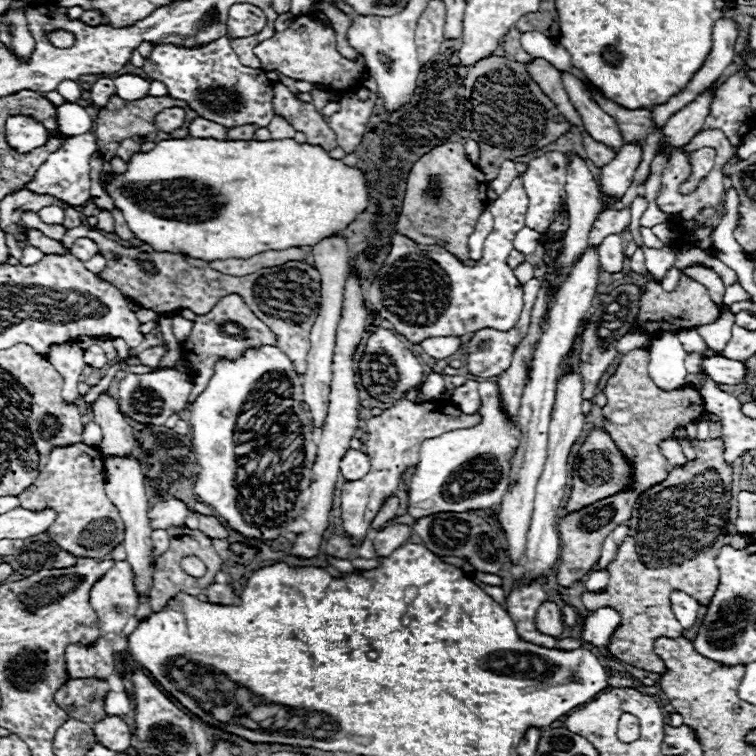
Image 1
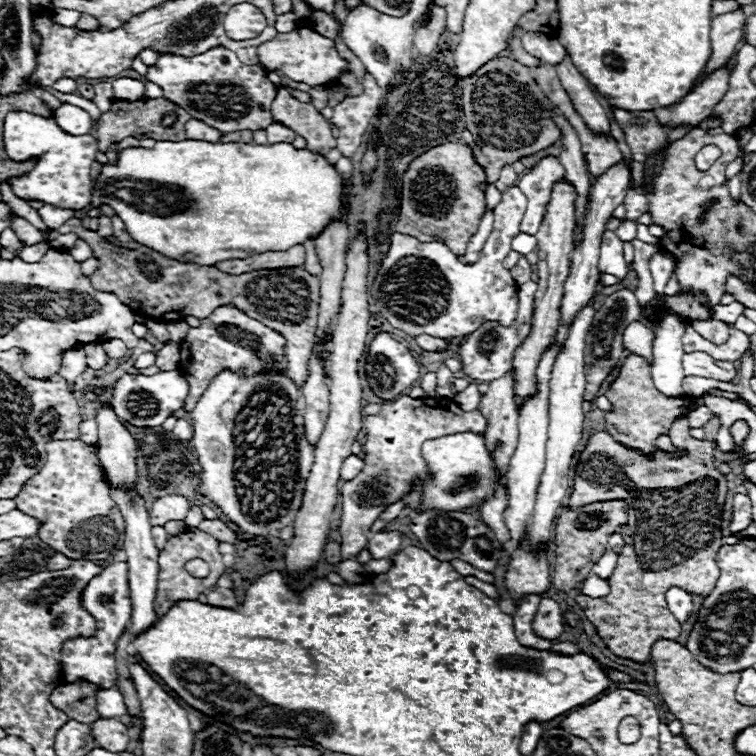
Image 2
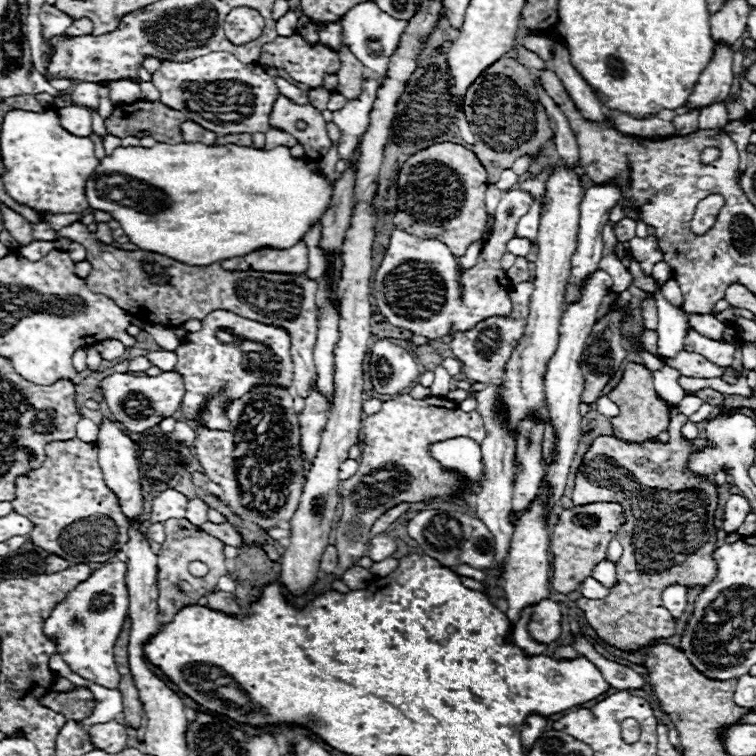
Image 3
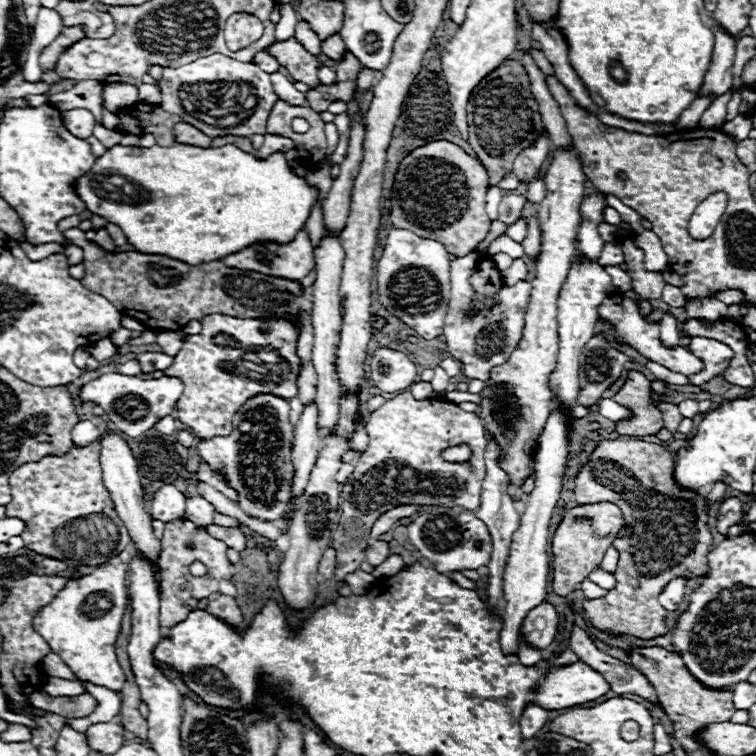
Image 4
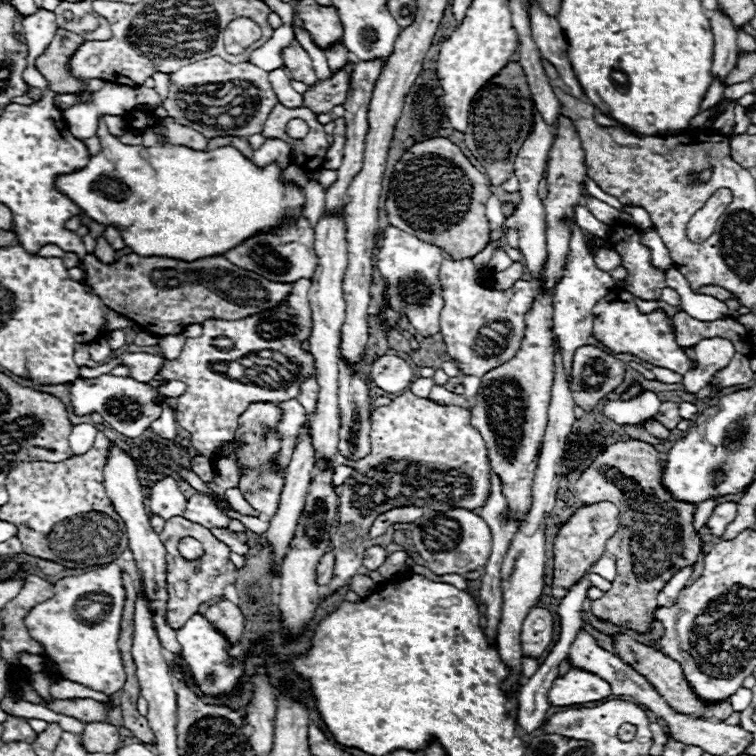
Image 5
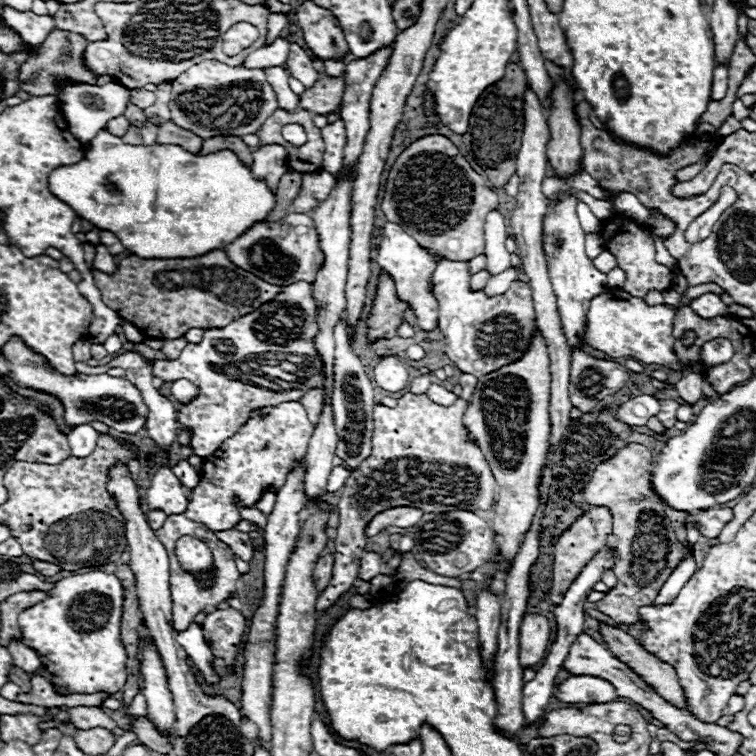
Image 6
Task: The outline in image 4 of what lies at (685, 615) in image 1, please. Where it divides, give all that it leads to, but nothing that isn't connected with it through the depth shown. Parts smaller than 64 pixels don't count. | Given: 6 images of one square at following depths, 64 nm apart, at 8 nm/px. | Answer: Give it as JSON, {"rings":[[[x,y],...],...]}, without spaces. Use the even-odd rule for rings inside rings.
{"rings":[[[674,578],[666,584],[666,588],[662,590],[662,594],[658,596],[658,602],[668,610],[668,612],[674,612],[682,600],[684,600],[684,590],[686,590],[686,580],[684,578]]]}

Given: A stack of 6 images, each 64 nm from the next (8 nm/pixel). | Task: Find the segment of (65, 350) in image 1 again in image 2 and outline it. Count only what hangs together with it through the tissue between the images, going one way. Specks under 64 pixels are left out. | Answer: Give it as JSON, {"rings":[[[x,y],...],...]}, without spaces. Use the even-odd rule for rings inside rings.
{"rings":[[[74,348],[74,350],[70,350],[70,352],[64,354],[64,364],[62,364],[60,374],[68,380],[72,392],[74,392],[74,378],[80,376],[86,368],[88,368],[88,366],[86,366],[84,350],[82,350],[82,348]]]}

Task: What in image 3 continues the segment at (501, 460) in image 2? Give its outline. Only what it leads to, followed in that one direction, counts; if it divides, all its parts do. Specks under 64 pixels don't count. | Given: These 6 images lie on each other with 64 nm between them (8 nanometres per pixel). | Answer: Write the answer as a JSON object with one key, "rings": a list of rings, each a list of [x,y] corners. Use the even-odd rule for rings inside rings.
{"rings":[[[492,384],[482,392],[476,392],[474,398],[478,402],[478,412],[484,418],[484,426],[486,426],[486,440],[482,442],[482,458],[484,458],[484,480],[482,480],[482,488],[478,492],[476,498],[476,516],[490,528],[490,532],[494,534],[494,570],[502,572],[504,570],[504,562],[508,556],[508,548],[510,548],[510,540],[512,540],[512,532],[514,532],[514,522],[510,518],[512,512],[512,490],[514,490],[514,450],[516,450],[516,438],[512,434],[508,434],[508,430],[502,426],[498,414],[496,414],[496,390],[498,386]]]}

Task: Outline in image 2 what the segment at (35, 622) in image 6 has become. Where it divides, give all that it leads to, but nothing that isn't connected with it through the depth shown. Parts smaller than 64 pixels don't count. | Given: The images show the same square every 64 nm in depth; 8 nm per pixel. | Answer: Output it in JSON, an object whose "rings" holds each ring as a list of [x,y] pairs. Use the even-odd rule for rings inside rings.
{"rings":[[[112,562],[108,564],[98,576],[94,576],[80,594],[80,604],[86,608],[96,620],[96,634],[90,638],[78,636],[68,638],[62,644],[62,666],[64,666],[64,680],[74,682],[76,678],[88,680],[102,688],[112,688],[116,682],[116,660],[114,650],[120,634],[124,632],[132,604],[130,604],[130,590],[128,590],[128,566],[126,562]]]}

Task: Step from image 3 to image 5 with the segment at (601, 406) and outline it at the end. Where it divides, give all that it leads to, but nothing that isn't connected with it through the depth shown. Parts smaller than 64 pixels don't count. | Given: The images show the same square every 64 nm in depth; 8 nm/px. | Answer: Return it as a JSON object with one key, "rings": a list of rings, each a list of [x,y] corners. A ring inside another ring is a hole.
{"rings":[[[644,392],[630,400],[608,402],[604,408],[604,414],[618,424],[642,424],[650,416],[656,416],[658,408],[660,408],[660,400],[656,398],[656,394]]]}

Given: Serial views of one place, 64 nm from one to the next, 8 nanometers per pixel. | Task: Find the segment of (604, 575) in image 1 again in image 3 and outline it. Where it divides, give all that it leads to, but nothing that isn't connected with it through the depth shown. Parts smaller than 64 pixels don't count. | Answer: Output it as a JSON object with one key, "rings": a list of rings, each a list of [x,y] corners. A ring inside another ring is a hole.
{"rings":[[[586,578],[582,582],[582,588],[580,588],[582,596],[584,598],[590,598],[590,600],[600,600],[600,598],[606,598],[608,596],[608,588],[604,588],[600,582],[596,582],[594,578]]]}

